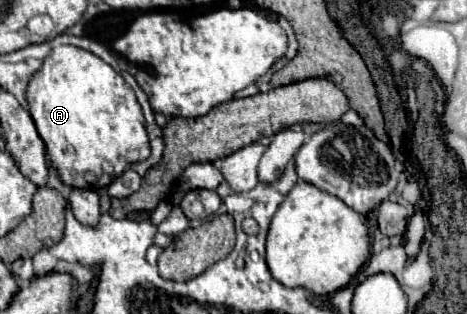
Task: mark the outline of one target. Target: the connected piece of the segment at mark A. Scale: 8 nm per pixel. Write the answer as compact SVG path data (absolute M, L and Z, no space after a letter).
M61 45L55 47L43 61L43 67L31 77L27 87L27 103L29 113L37 125L39 137L43 139L47 147L47 155L51 159L51 165L57 169L61 181L69 187L91 187L93 181L89 181L89 175L101 177L101 163L107 159L113 163L115 173L121 175L131 163L145 161L151 153L147 131L143 125L143 113L137 103L137 97L133 89L123 81L119 73L105 61L101 61L97 55L73 47L73 45Z

